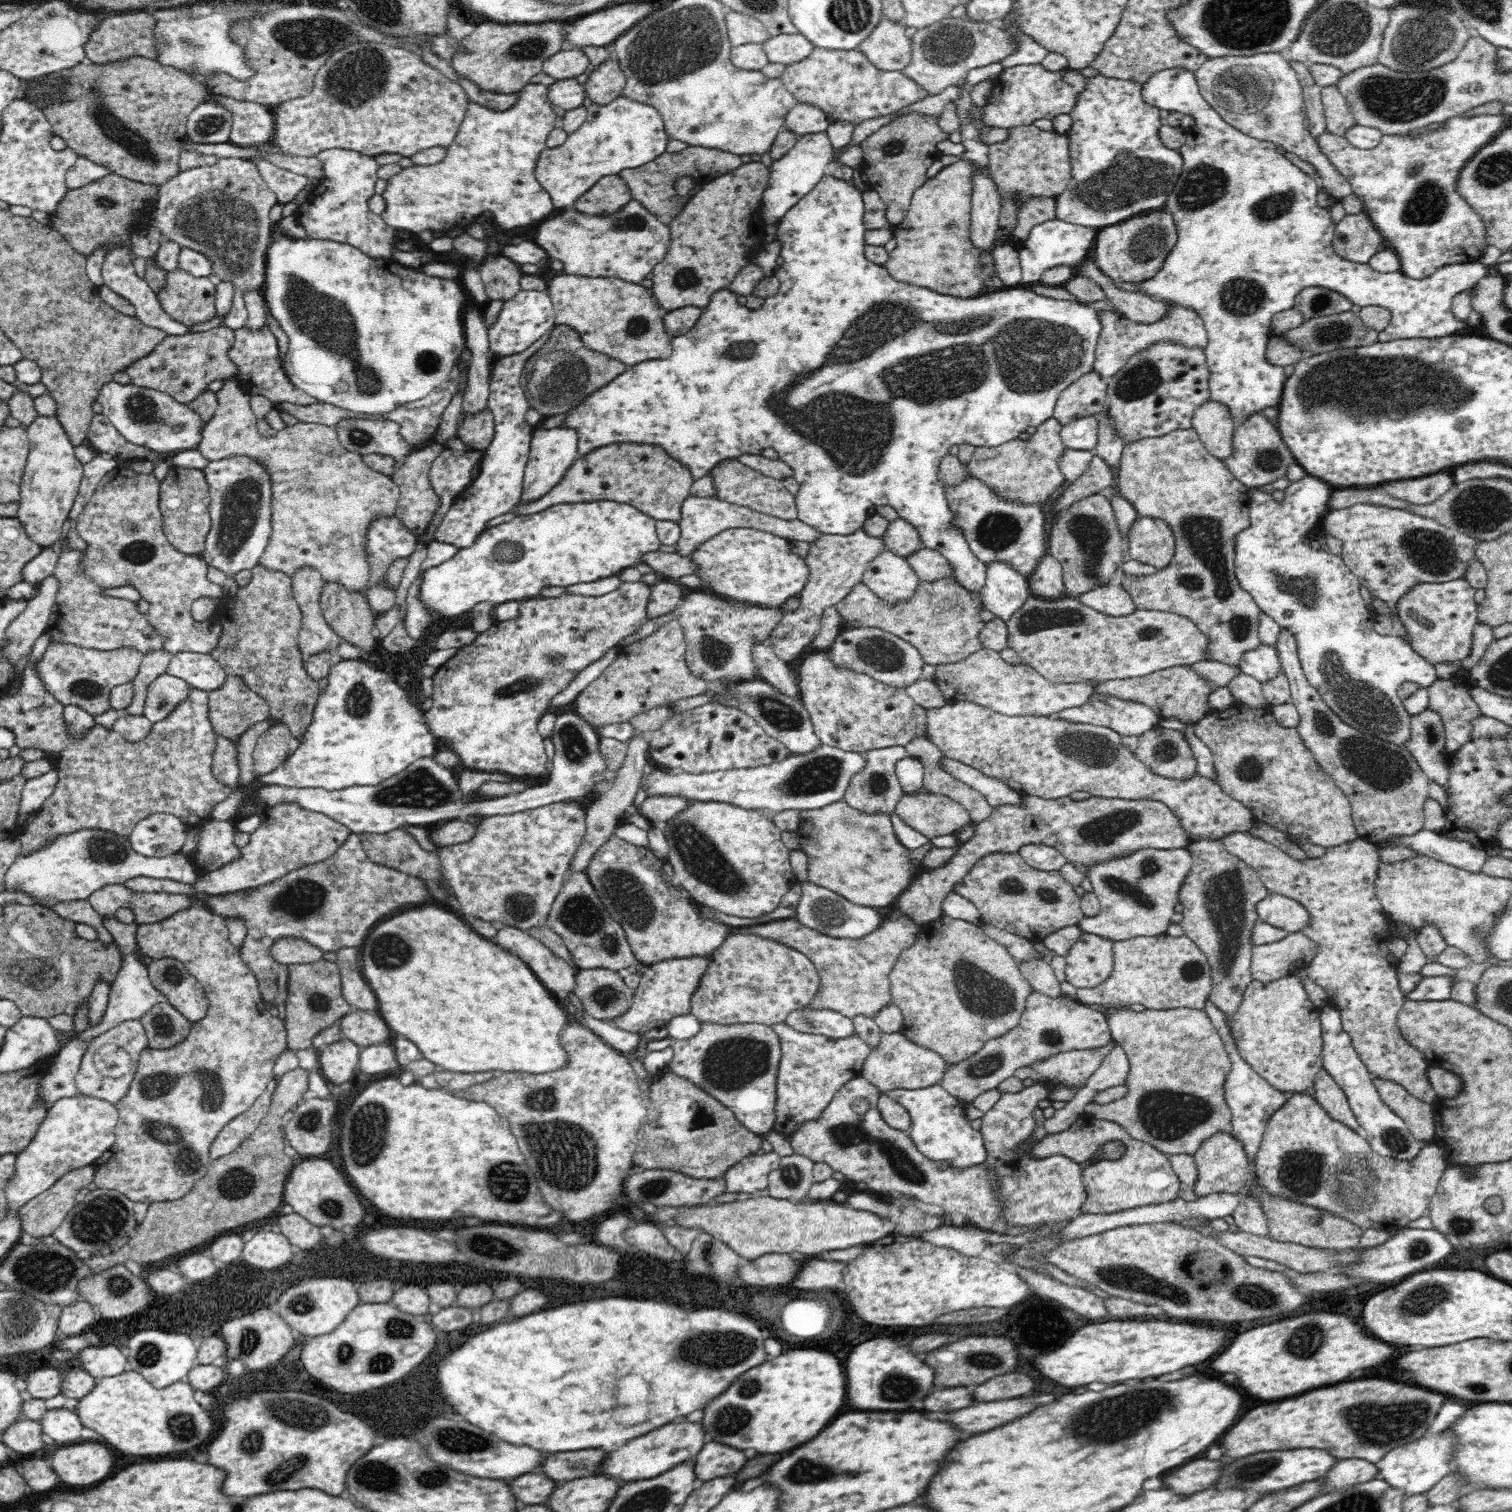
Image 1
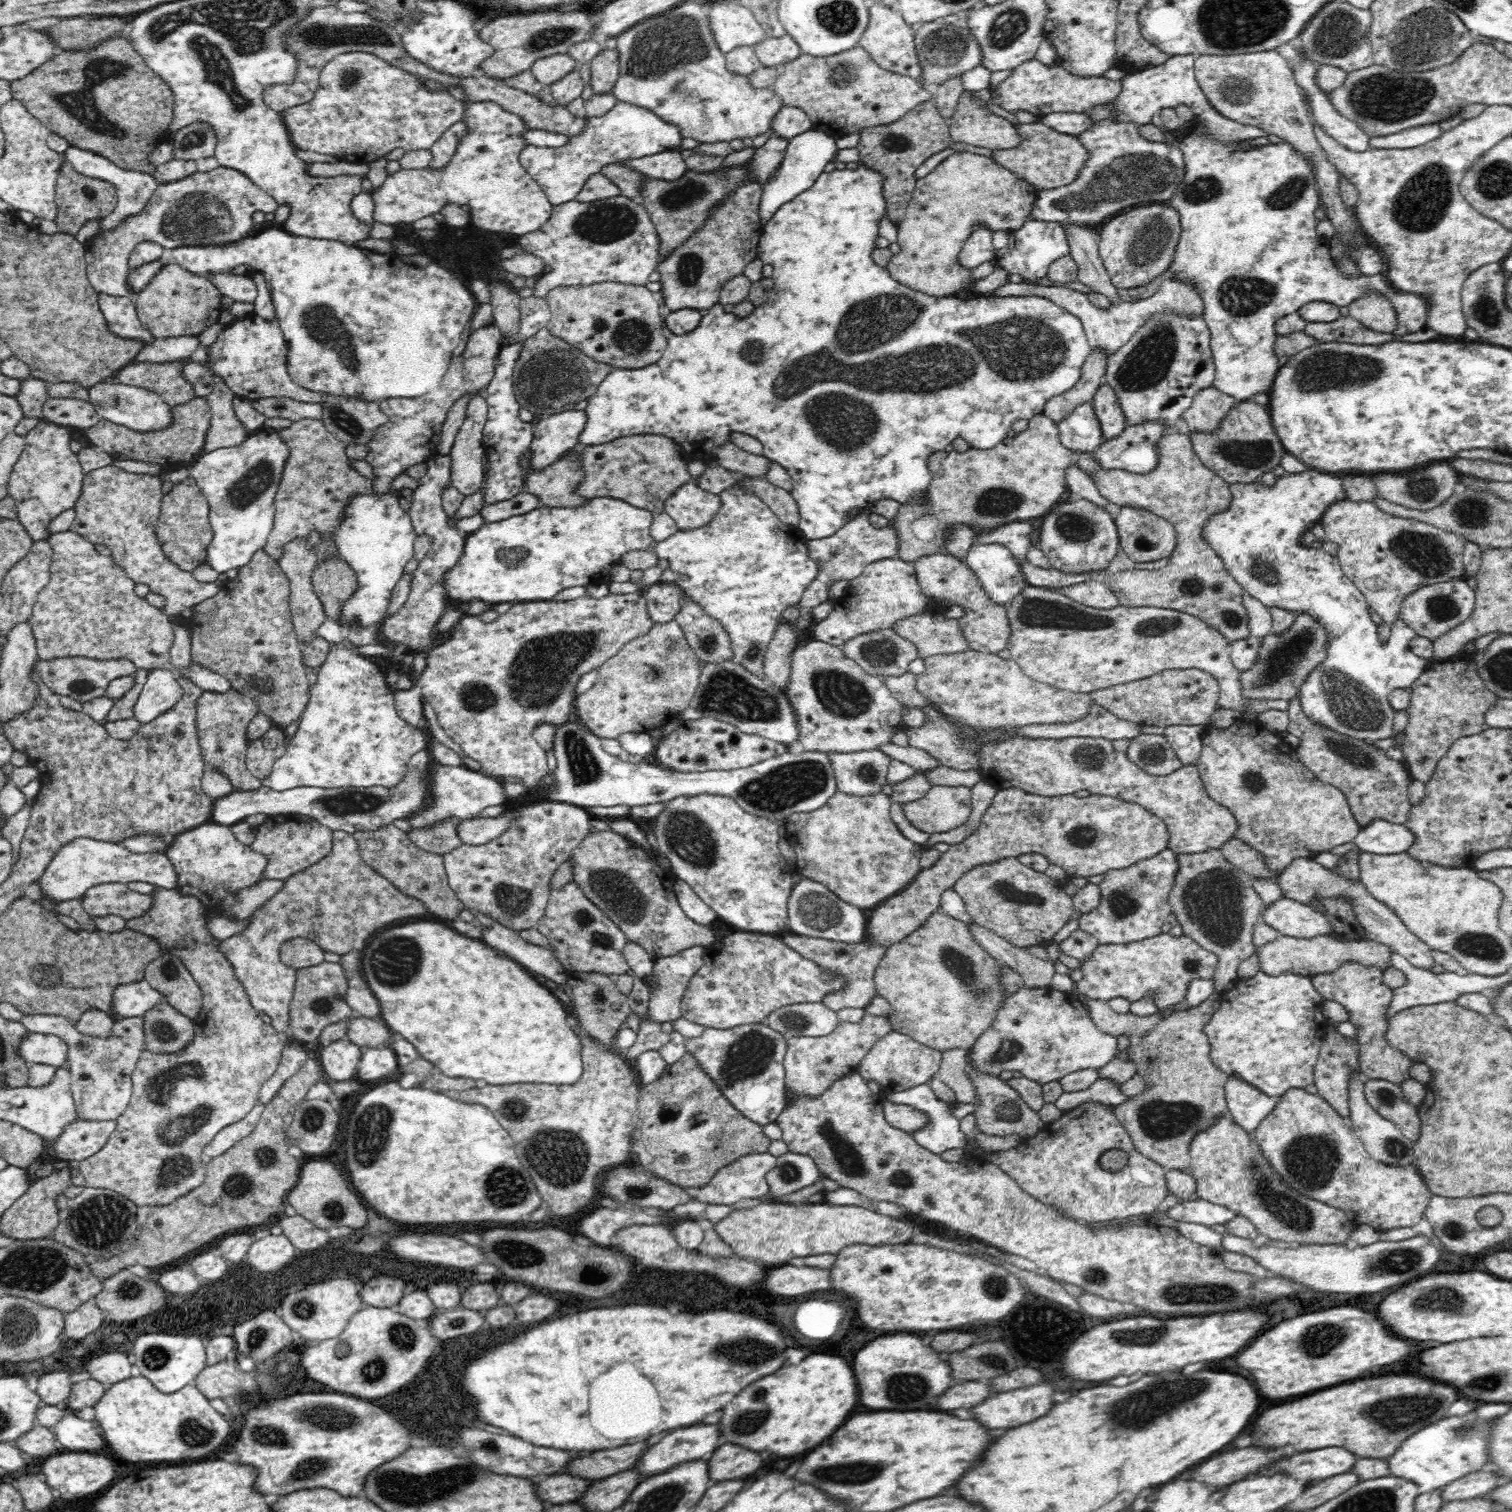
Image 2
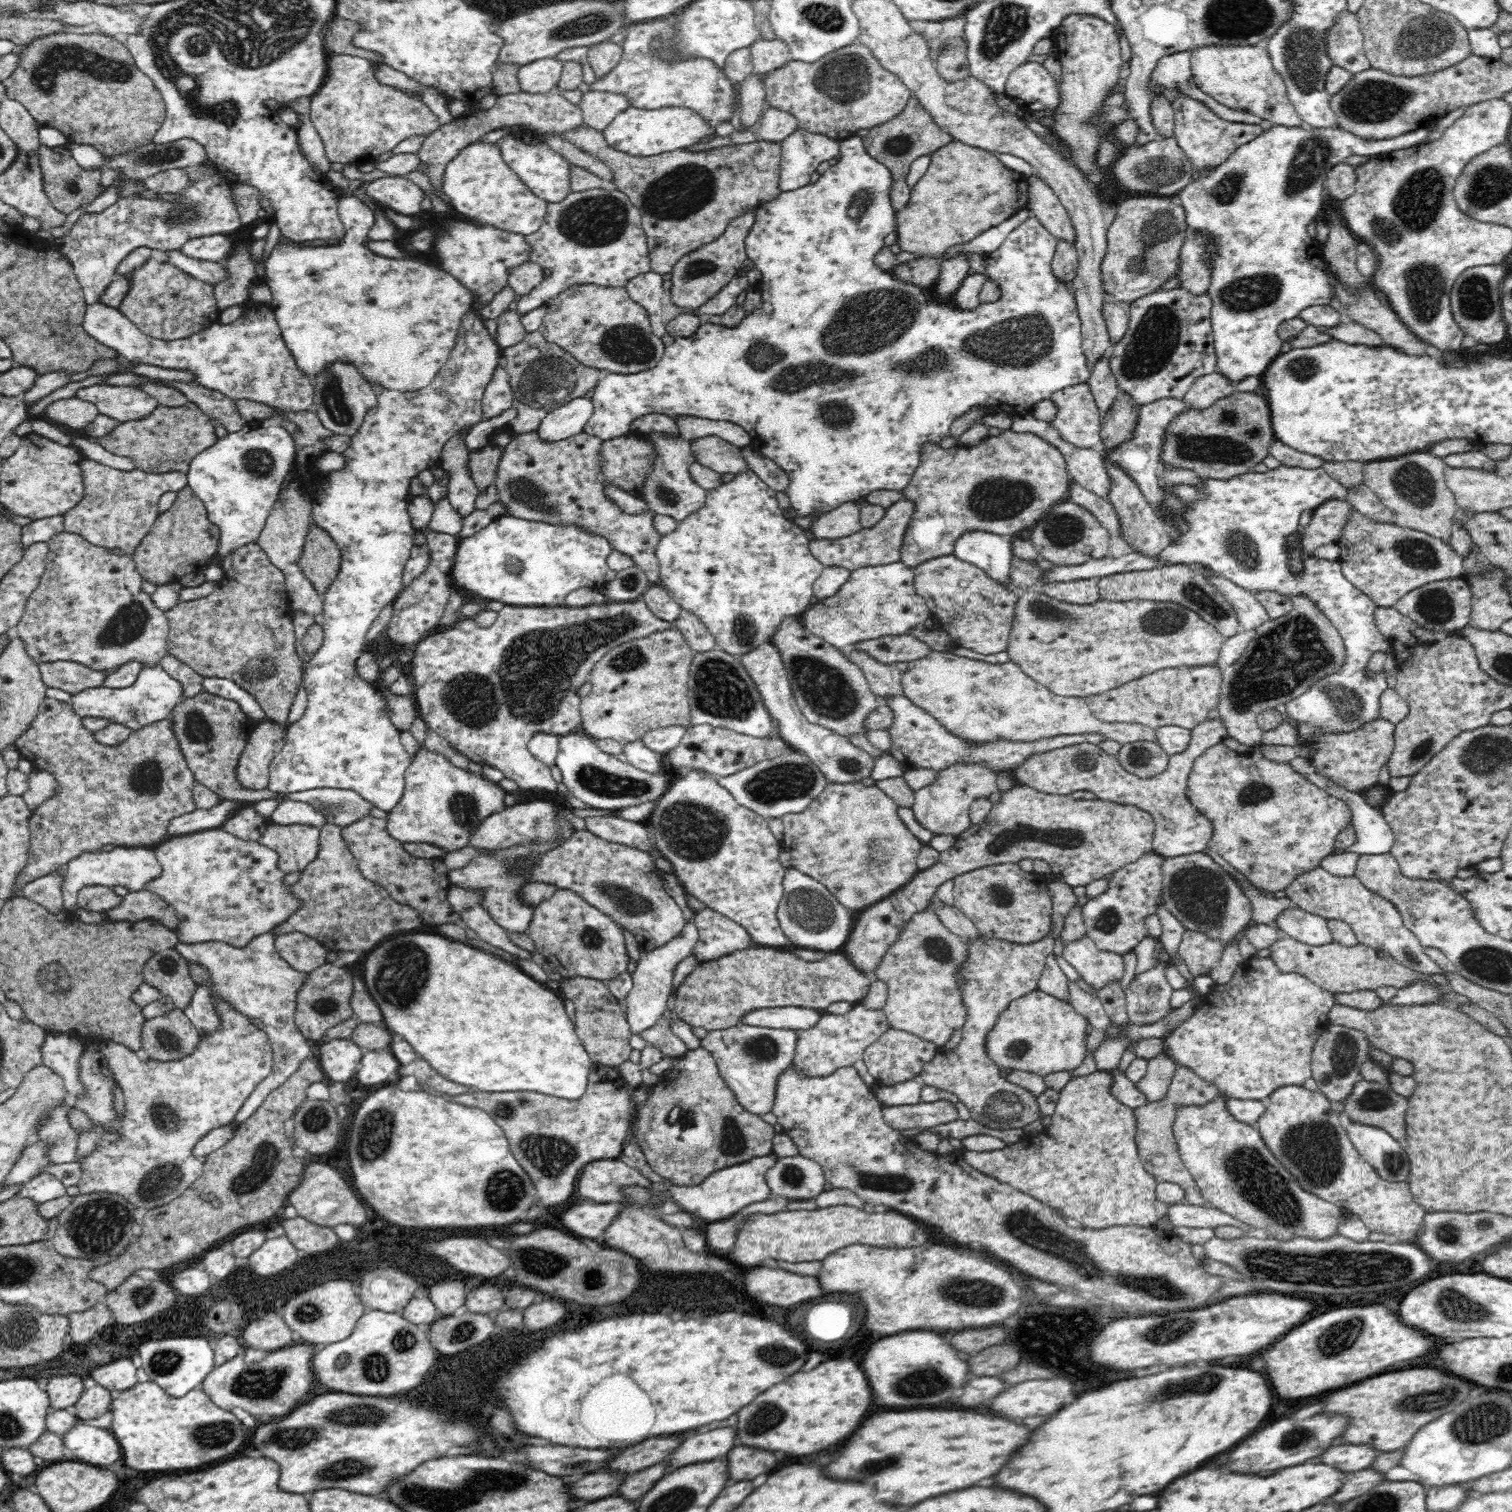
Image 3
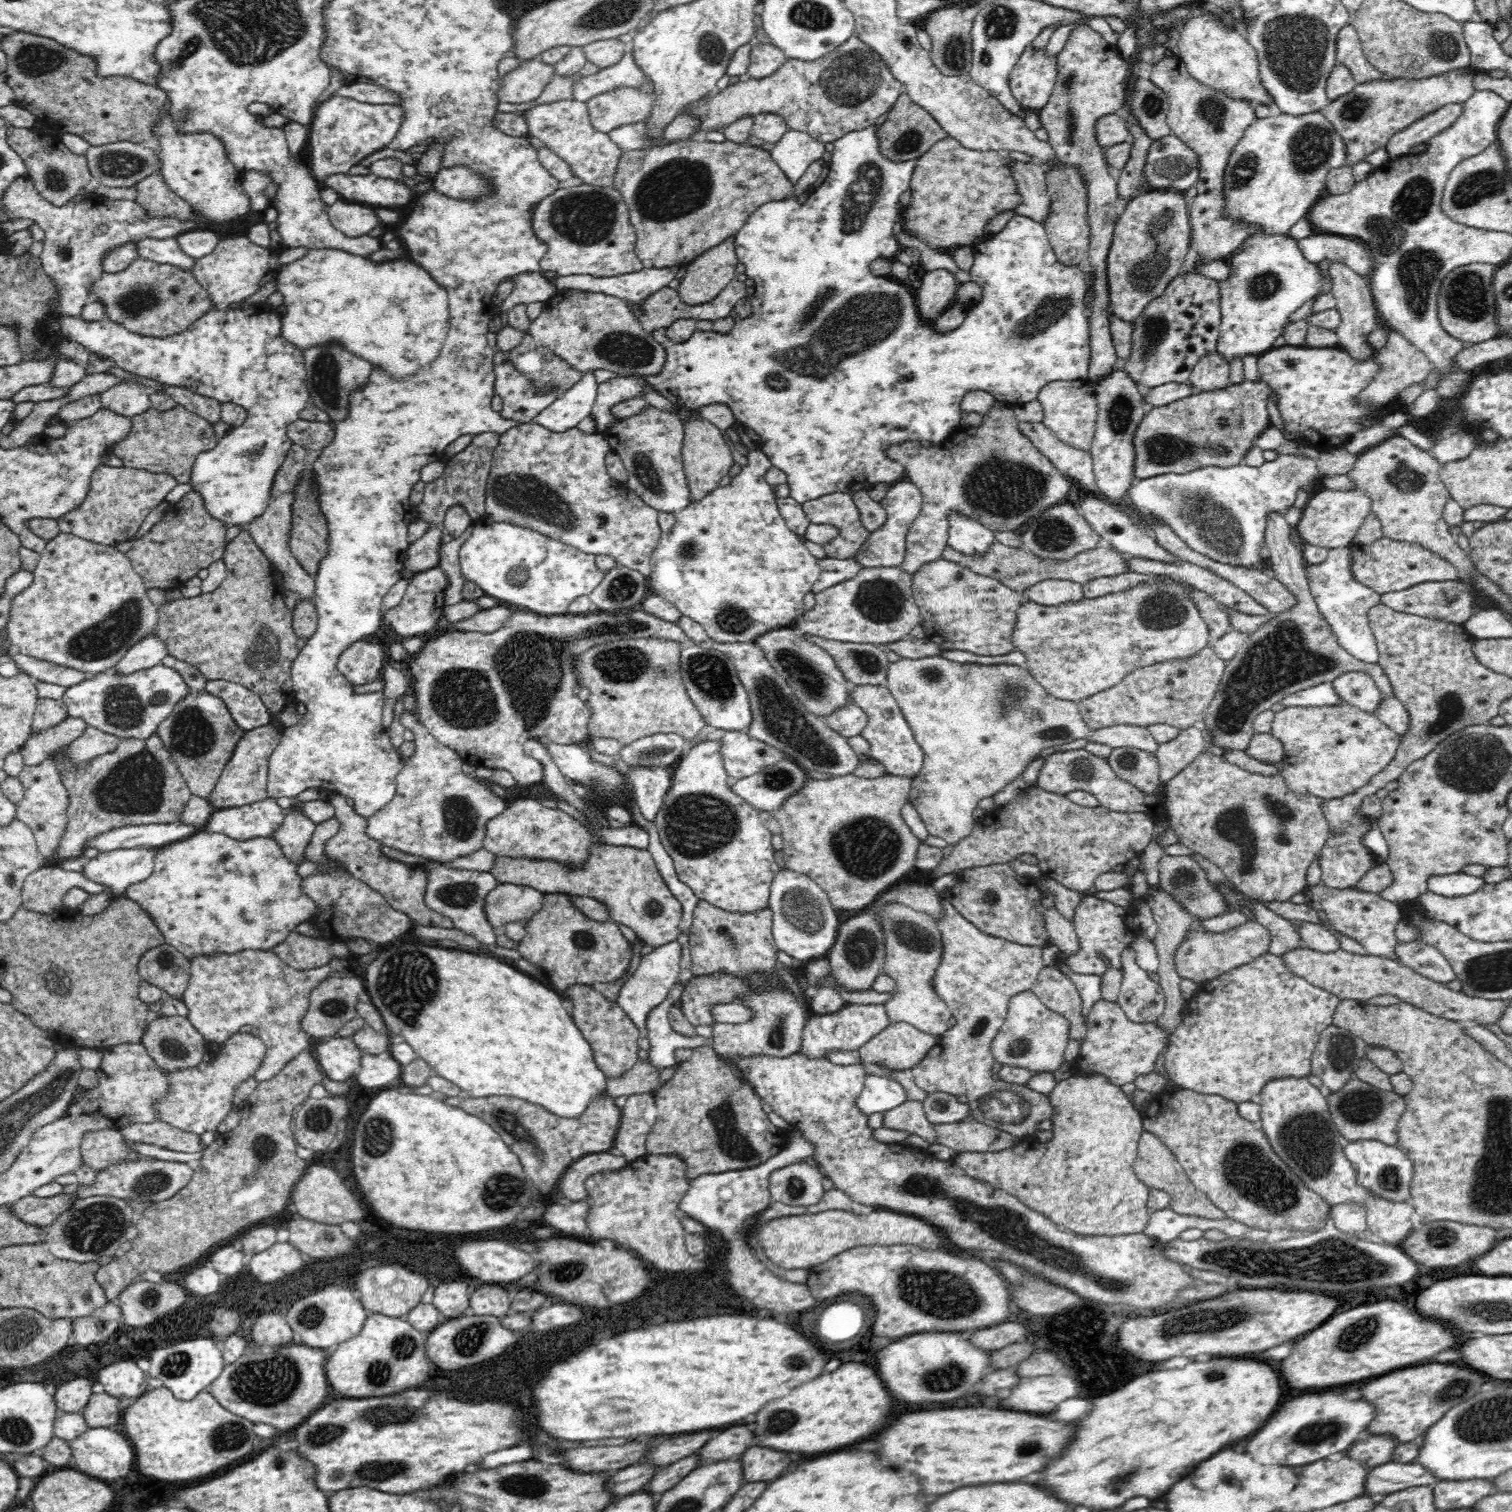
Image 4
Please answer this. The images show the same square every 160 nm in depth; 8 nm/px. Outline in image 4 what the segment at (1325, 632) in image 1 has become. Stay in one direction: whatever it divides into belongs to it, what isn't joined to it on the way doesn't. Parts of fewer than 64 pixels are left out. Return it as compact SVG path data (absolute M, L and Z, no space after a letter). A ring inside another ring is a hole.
M1284 455L1260 467L1243 463L1228 469L1168 473L1138 480L1128 492L1128 499L1145 519L1160 517L1168 523L1197 553L1225 565L1261 569L1268 559L1263 552L1268 518L1272 514L1286 515L1302 490L1318 494L1324 489L1324 479L1313 459ZM1340 547L1330 549L1328 558L1319 565L1309 565L1307 577L1310 591L1340 646L1362 662L1378 663L1380 653L1373 630L1369 625L1369 610L1380 604L1382 598L1374 590L1356 581L1352 575L1351 558L1350 547ZM1322 683L1306 690L1299 690L1290 696L1284 697L1281 703L1286 707L1321 707L1343 705L1345 700L1336 692L1334 685Z

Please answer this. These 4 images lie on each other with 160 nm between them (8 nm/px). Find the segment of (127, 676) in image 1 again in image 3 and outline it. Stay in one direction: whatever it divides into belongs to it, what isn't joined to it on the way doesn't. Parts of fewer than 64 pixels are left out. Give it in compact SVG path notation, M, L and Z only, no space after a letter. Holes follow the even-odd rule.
M58 661L39 663L42 680L47 688L78 694L86 689L103 686L108 670L94 670L79 662Z

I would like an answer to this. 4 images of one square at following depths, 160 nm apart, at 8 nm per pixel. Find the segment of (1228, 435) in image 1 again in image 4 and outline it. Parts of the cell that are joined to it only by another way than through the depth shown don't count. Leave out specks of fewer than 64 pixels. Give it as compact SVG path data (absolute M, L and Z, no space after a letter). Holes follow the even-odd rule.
M1218 352L1210 353L1192 369L1188 383L1201 392L1222 390L1230 386L1231 366Z

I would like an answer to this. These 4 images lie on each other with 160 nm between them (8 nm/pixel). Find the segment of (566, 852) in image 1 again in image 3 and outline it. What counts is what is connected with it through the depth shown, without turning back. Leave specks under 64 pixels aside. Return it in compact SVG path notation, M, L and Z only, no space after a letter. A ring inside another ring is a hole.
M554 808L554 815L556 821L560 823L558 828L558 838L548 842L543 838L532 838L528 842L520 842L516 846L508 846L508 848L496 848L494 850L480 850L466 866L448 870L448 880L450 885L466 889L466 891L476 891L480 895L480 905L490 913L490 916L510 934L512 933L525 933L527 932L532 917L534 914L535 906L523 902L523 886L535 880L531 880L529 872L539 865L539 860L544 853L554 850L559 847L564 841L567 841L576 832L574 825L570 819L566 818L565 812L569 811L578 818L586 818L591 816L604 816L612 815L608 810L601 808ZM516 867L516 870L513 868Z

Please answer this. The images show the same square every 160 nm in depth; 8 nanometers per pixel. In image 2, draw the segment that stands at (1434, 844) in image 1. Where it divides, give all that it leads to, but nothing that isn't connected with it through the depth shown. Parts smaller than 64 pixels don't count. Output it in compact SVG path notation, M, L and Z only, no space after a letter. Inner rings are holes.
M1374 821L1361 827L1353 842L1364 853L1406 853L1415 843L1415 834L1405 824Z

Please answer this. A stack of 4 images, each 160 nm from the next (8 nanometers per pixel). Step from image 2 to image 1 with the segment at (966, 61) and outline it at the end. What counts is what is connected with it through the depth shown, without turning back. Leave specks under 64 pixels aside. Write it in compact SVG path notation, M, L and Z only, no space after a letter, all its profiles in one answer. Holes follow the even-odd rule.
M949 16L923 29L911 39L910 64L902 69L916 83L920 83L926 96L940 94L949 86L958 85L973 68L1001 62L1018 50L1020 43L1007 28L999 23L964 21Z

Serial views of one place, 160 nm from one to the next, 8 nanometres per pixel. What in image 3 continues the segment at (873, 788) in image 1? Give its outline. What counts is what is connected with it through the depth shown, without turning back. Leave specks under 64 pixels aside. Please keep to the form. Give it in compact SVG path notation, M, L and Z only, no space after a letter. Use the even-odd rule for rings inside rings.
M772 642L758 646L756 650L741 656L741 663L748 674L755 680L766 708L770 711L772 720L778 727L778 736L795 750L801 750L824 773L828 782L836 784L861 783L870 778L875 758L854 746L846 737L840 736L824 726L816 726L802 714L793 695L791 682L785 669L779 650Z

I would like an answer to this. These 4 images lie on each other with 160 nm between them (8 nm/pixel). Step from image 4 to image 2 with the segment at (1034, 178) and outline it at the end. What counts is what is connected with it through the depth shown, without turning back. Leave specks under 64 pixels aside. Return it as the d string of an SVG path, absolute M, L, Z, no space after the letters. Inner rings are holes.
M1069 224L1067 228L1071 257L1078 265L1077 281L1085 284L1094 292L1110 299L1110 304L1119 305L1126 300L1120 296L1099 256L1100 235L1093 228Z

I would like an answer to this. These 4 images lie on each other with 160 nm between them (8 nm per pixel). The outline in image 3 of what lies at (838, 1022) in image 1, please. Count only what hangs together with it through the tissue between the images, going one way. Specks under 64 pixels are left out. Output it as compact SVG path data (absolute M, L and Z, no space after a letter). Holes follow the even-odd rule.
M800 1006L763 1008L746 1013L742 1024L799 1032L815 1027L824 1014L823 1010Z

